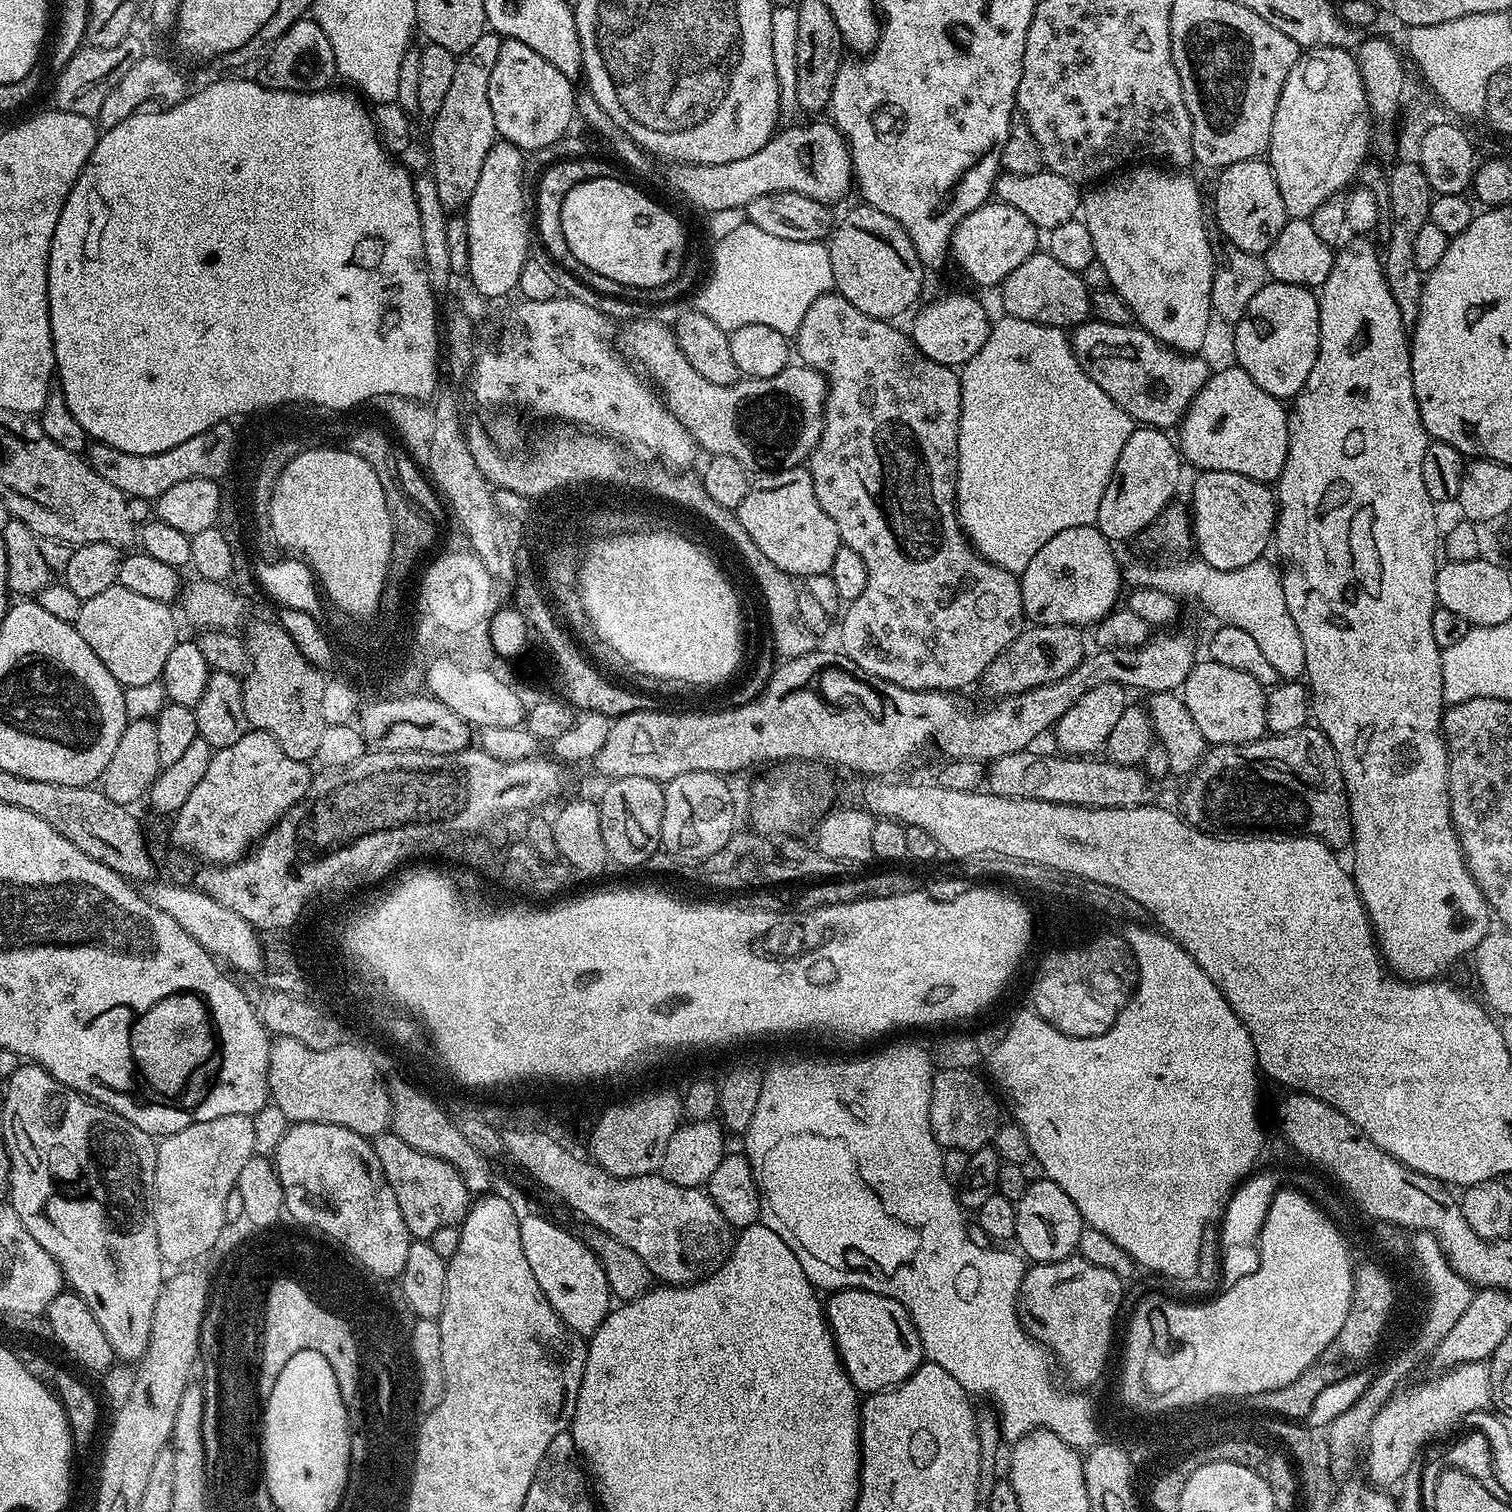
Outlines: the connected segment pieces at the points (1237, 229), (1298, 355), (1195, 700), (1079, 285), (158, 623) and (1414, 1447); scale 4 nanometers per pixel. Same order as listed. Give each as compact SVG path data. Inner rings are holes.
M1264 158L1243 160L1226 166L1217 176L1220 177L1216 180L1215 227L1234 246L1247 252L1264 253L1290 219L1272 165Z
M1264 284L1262 290L1250 298L1250 306L1233 332L1236 333L1232 336L1232 348L1236 351L1238 367L1246 370L1266 394L1277 400L1295 398L1306 378L1310 378L1310 370L1314 370L1314 358L1318 358L1320 302L1317 293L1293 284Z
M1207 658L1201 659L1186 678L1182 699L1186 710L1190 710L1190 718L1194 718L1209 745L1249 744L1264 739L1268 732L1268 692L1265 685L1254 682L1254 678L1250 678L1250 674L1242 674L1242 670L1233 670Z
M1037 250L1030 258L1026 258L1026 262L1022 262L1022 266L1018 266L1018 270L1014 270L1004 279L1003 284L999 285L999 292L1000 300L1004 303L1003 311L1007 315L1022 318L1026 322L1045 324L1051 328L1071 330L1089 319L1092 310L1090 289L1084 284L1083 275L1074 270L1066 270L1066 266L1061 266L1046 250Z
M115 584L110 590L102 590L102 594L83 601L74 623L90 650L98 654L102 666L106 666L124 688L129 688L163 677L166 657L174 650L178 639L172 610L169 605L154 602L154 598L145 598L143 594L134 594L121 584Z
M1487 1363L1459 1364L1456 1368L1449 1368L1436 1375L1440 1376L1426 1381L1425 1384L1416 1384L1413 1388L1405 1387L1397 1391L1392 1401L1382 1406L1382 1410L1378 1410L1378 1418L1374 1418L1370 1425L1366 1441L1367 1479L1375 1487L1388 1490L1399 1485L1402 1474L1406 1474L1407 1468L1417 1463L1416 1455L1431 1440L1450 1431L1459 1420L1467 1421L1472 1413L1483 1412L1492 1404L1492 1383Z

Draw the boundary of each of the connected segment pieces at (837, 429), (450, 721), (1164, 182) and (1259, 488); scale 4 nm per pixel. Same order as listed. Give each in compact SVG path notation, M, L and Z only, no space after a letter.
M833 290L824 292L810 310L806 310L806 318L802 318L802 326L798 326L794 337L794 352L799 363L812 368L824 377L828 385L828 397L824 399L824 429L820 440L806 467L812 476L814 494L818 498L818 506L830 514L834 526L838 526L838 534L843 547L855 550L866 562L868 577L866 590L861 596L854 598L847 605L844 617L840 620L840 644L845 656L862 666L866 674L874 674L886 682L894 682L894 686L902 686L906 690L922 690L923 692L956 692L964 690L967 684L981 679L984 671L998 658L998 654L1006 651L1026 627L1026 617L1022 606L1022 590L1017 573L1008 572L1002 566L991 564L972 547L960 520L956 517L956 463L958 462L958 422L962 414L962 390L960 377L947 364L939 364L927 360L920 355L912 343L907 331L899 332L895 323L878 318L870 318L858 310L858 306L846 302L840 293Z
M431 694L392 696L389 700L365 703L358 712L358 727L365 745L378 752L429 752L454 754L469 747L474 740L473 725L468 724L450 706Z
M1132 166L1119 174L1113 175L1107 181L1108 188L1100 188L1097 192L1092 192L1083 197L1082 219L1086 227L1090 230L1090 238L1094 238L1094 250L1096 259L1106 266L1106 274L1110 274L1110 287L1112 291L1118 293L1130 306L1133 321L1139 327L1145 328L1156 340L1161 340L1168 348L1175 348L1177 352L1196 354L1201 351L1204 339L1208 336L1208 323L1214 320L1212 311L1212 269L1214 261L1212 258L1212 247L1208 241L1208 228L1204 224L1204 200L1200 197L1200 188L1191 180L1184 176L1183 171L1169 170L1164 166Z
M1226 470L1201 471L1192 484L1192 539L1199 559L1214 570L1250 566L1269 551L1276 531L1278 505L1275 491L1265 481Z

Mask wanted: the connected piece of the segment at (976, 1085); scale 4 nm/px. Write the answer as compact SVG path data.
M940 1070L932 1077L930 1126L941 1149L953 1148L971 1154L989 1147L996 1139L1002 1123L1000 1108L992 1097L993 1089L987 1083L984 1085L976 1074L972 1070Z

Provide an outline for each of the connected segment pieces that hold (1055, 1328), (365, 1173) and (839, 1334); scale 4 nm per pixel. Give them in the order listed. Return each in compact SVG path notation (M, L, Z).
M1078 1254L1049 1264L1033 1263L1025 1271L1018 1305L1020 1319L1032 1339L1040 1341L1048 1349L1062 1372L1064 1367L1069 1385L1077 1389L1091 1389L1093 1384L1105 1375L1104 1367L1107 1366L1108 1355L1112 1352L1112 1327L1115 1326L1116 1320L1118 1324L1118 1317L1122 1312L1120 1303L1124 1300L1124 1288L1126 1288L1125 1281L1110 1274L1110 1270L1102 1270L1086 1262Z
M326 1122L292 1124L277 1144L274 1163L278 1182L282 1182L284 1202L291 1202L295 1215L307 1224L318 1225L318 1230L332 1232L334 1238L344 1240L344 1244L375 1272L388 1276L388 1272L404 1269L410 1237L406 1222L402 1222L402 1210L398 1210L398 1198L394 1198L394 1190L390 1190L390 1182L386 1182L386 1174L369 1137L359 1136L346 1126L330 1126Z
M841 1288L840 1291L831 1293L827 1299L828 1327L831 1328L836 1343L836 1353L857 1393L871 1394L883 1392L885 1388L894 1388L910 1378L910 1374L914 1374L914 1370L920 1367L925 1359L924 1347L910 1314L897 1300L861 1288Z

